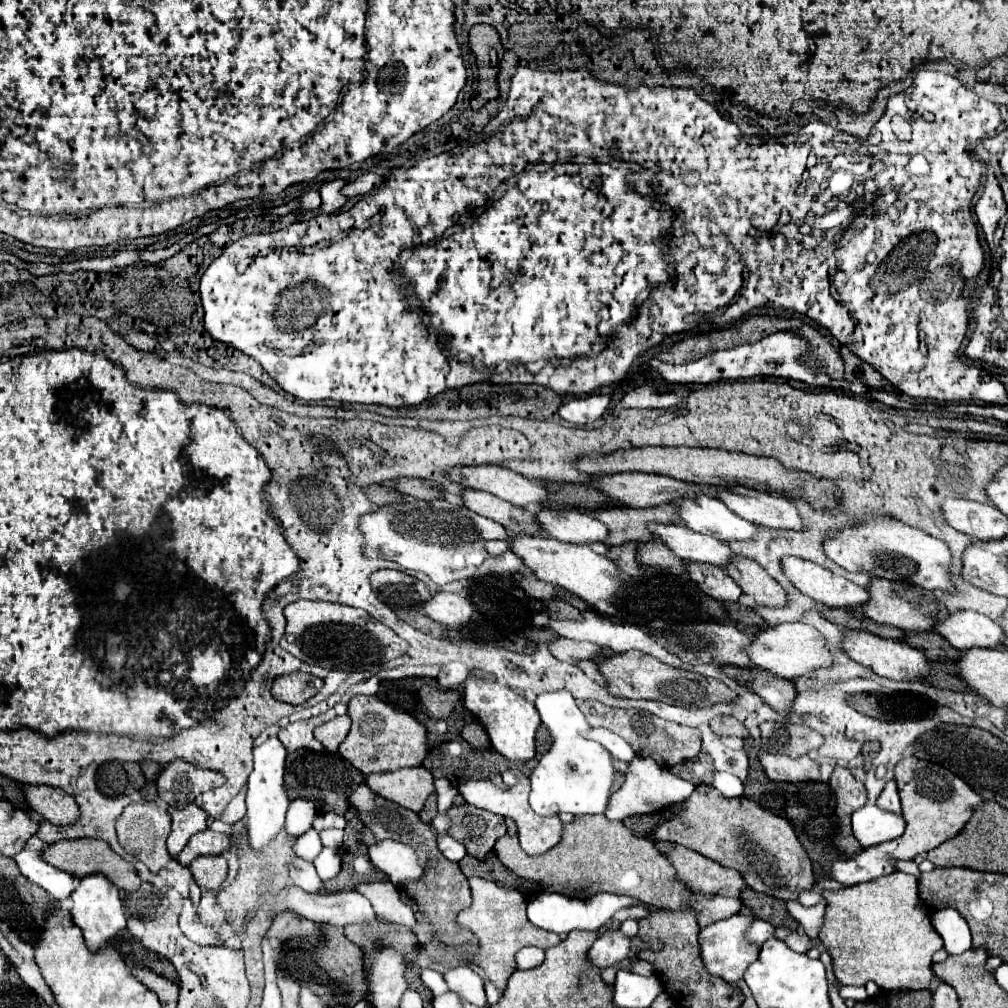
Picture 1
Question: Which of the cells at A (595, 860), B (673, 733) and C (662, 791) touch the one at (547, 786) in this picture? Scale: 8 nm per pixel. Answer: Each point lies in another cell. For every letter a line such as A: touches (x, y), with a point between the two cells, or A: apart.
A: touches (589, 814)
B: touches (584, 717)
C: touches (607, 802)

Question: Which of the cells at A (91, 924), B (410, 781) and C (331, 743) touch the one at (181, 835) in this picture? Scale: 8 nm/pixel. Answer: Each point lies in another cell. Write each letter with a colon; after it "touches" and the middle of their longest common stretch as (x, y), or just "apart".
A: apart
B: apart
C: apart

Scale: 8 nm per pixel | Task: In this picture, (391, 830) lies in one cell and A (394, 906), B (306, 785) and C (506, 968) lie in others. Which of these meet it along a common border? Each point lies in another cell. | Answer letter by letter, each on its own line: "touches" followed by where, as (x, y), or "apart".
A: touches (408, 905)
B: touches (352, 792)
C: touches (467, 927)

